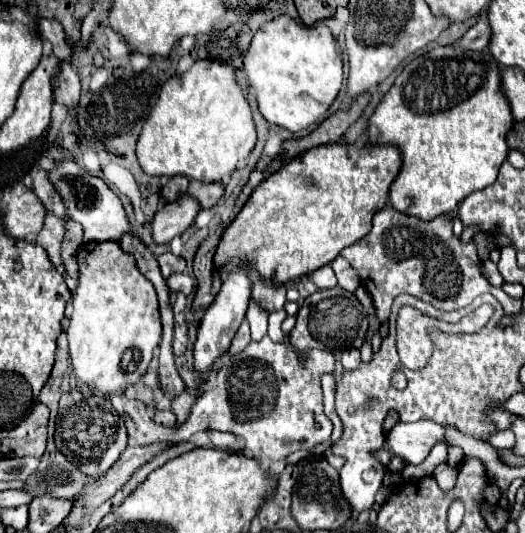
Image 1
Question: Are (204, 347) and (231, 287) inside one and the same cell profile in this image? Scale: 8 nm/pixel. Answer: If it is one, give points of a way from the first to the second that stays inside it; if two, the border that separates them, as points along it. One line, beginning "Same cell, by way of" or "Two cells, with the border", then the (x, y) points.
Same cell, by way of (202, 345)

